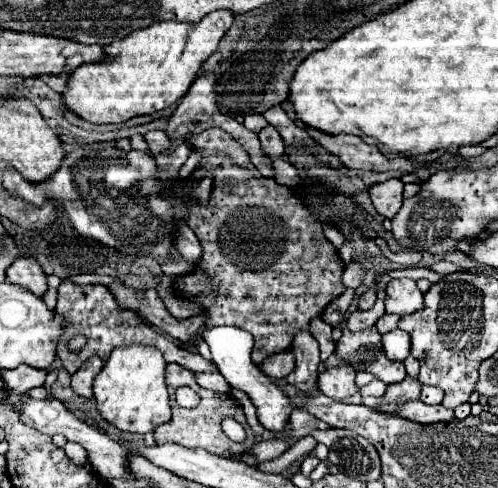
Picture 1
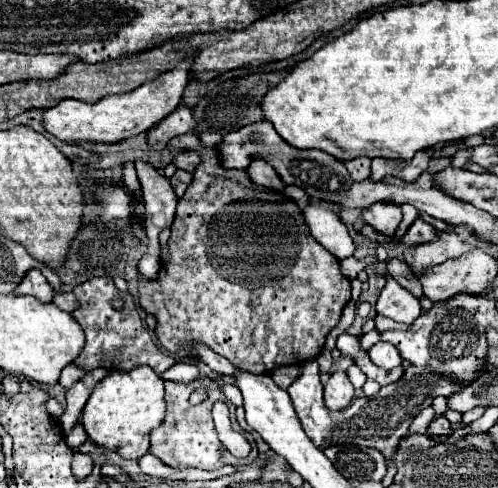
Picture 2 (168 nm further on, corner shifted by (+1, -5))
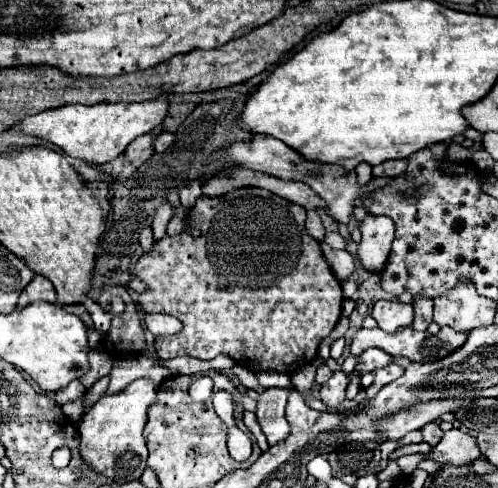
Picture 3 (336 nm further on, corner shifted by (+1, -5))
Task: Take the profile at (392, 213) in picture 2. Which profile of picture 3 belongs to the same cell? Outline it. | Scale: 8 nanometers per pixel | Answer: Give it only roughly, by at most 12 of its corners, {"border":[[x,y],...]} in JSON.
{"border":[[368,215],[358,261],[380,273],[394,241],[394,221]]}

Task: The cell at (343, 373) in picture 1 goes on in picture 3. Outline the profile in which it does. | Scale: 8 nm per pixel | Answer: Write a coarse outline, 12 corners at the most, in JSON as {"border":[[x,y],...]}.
{"border":[[336,371],[322,387],[320,399],[336,409],[344,401],[348,375]]}

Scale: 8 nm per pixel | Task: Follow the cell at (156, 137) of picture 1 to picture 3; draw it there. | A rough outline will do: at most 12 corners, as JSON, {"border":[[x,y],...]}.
{"border":[[256,135],[226,149],[226,163],[302,181],[348,223],[356,173],[304,161],[278,139]]}

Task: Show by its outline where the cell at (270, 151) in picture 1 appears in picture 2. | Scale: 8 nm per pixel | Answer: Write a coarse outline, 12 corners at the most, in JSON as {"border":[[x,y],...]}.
{"border":[[252,161],[254,183],[280,191],[284,181],[268,161]]}

